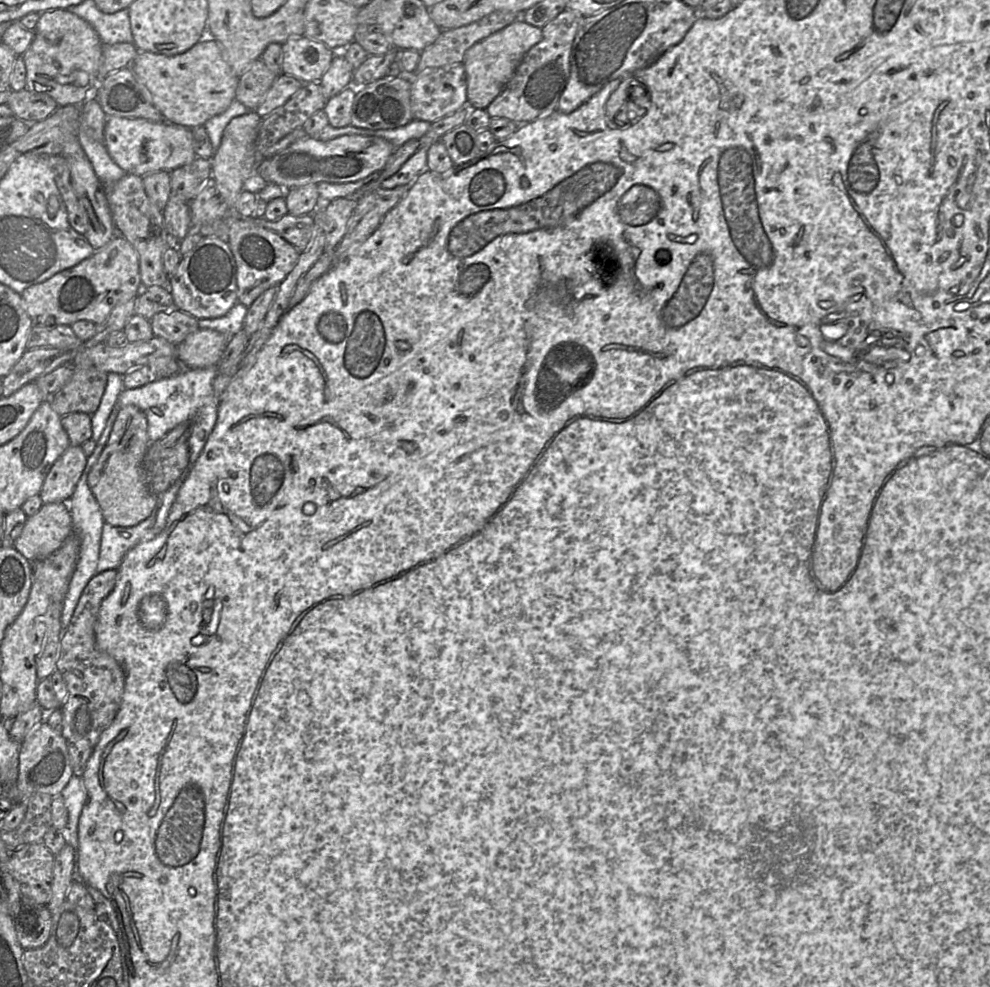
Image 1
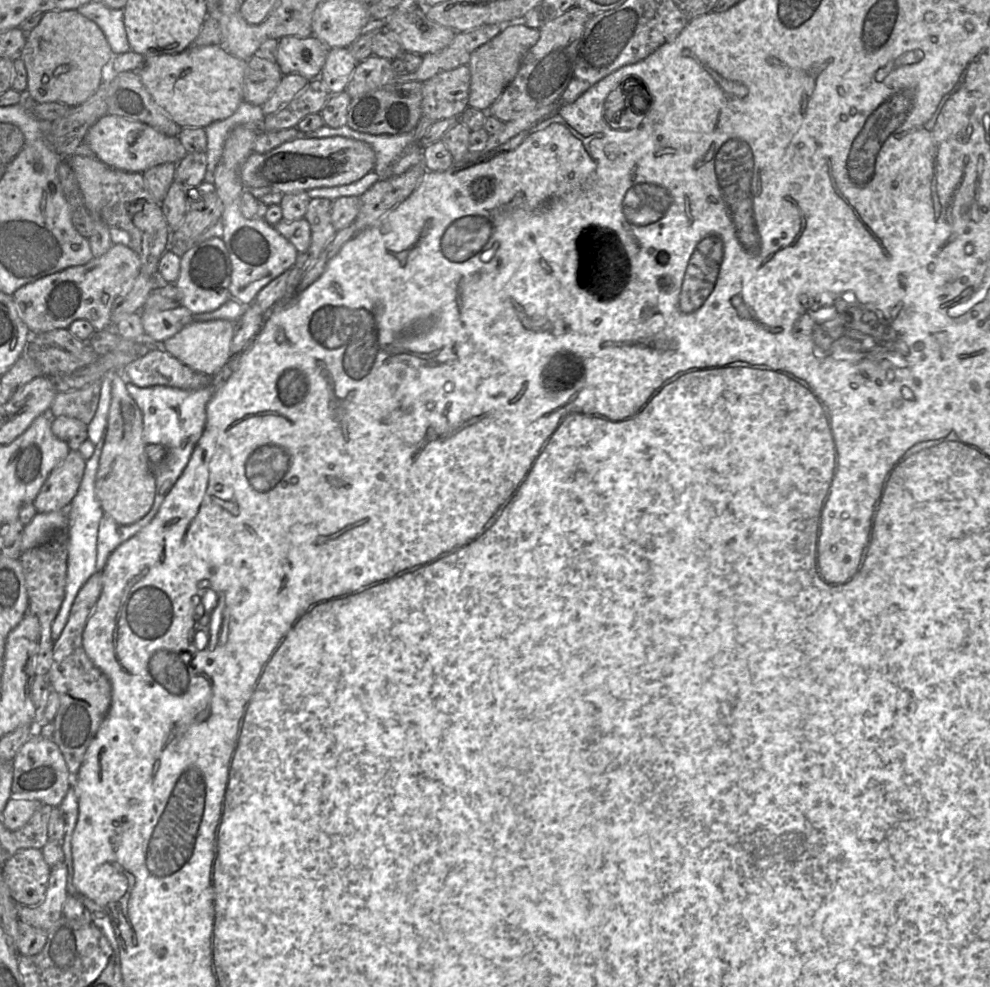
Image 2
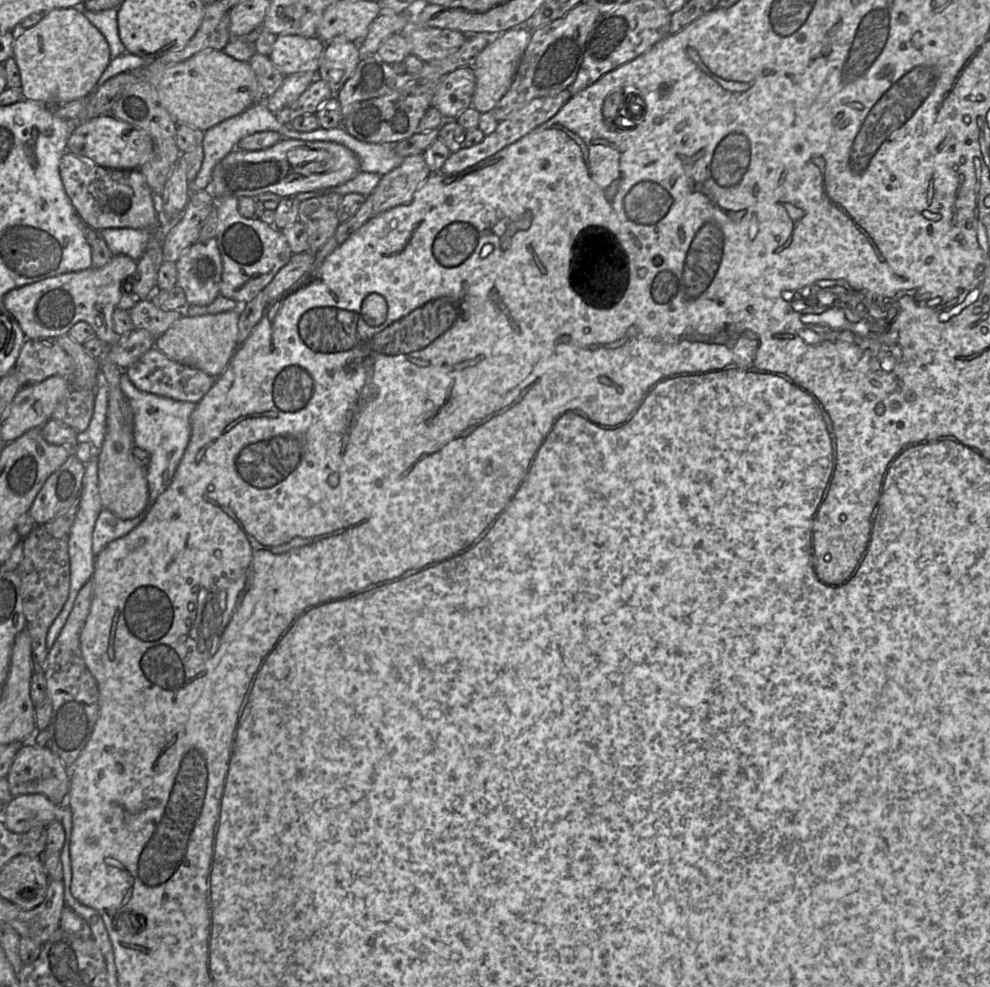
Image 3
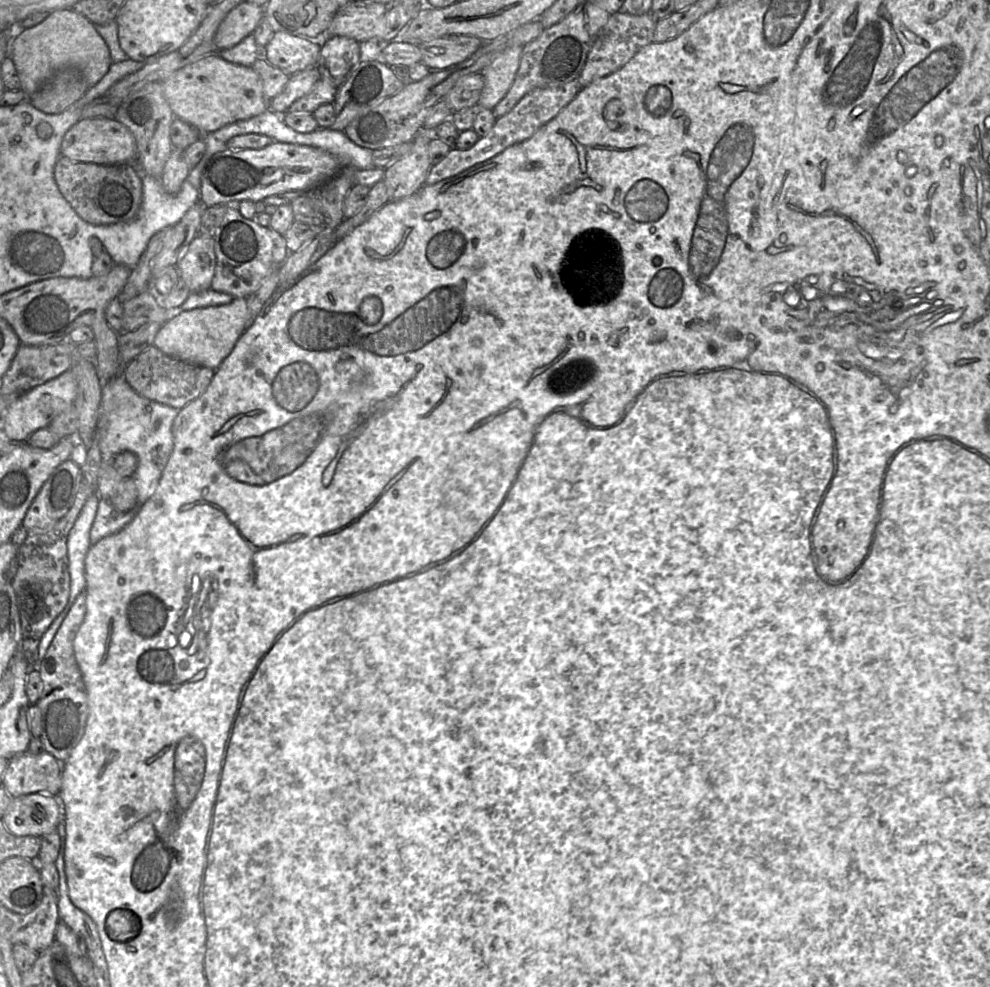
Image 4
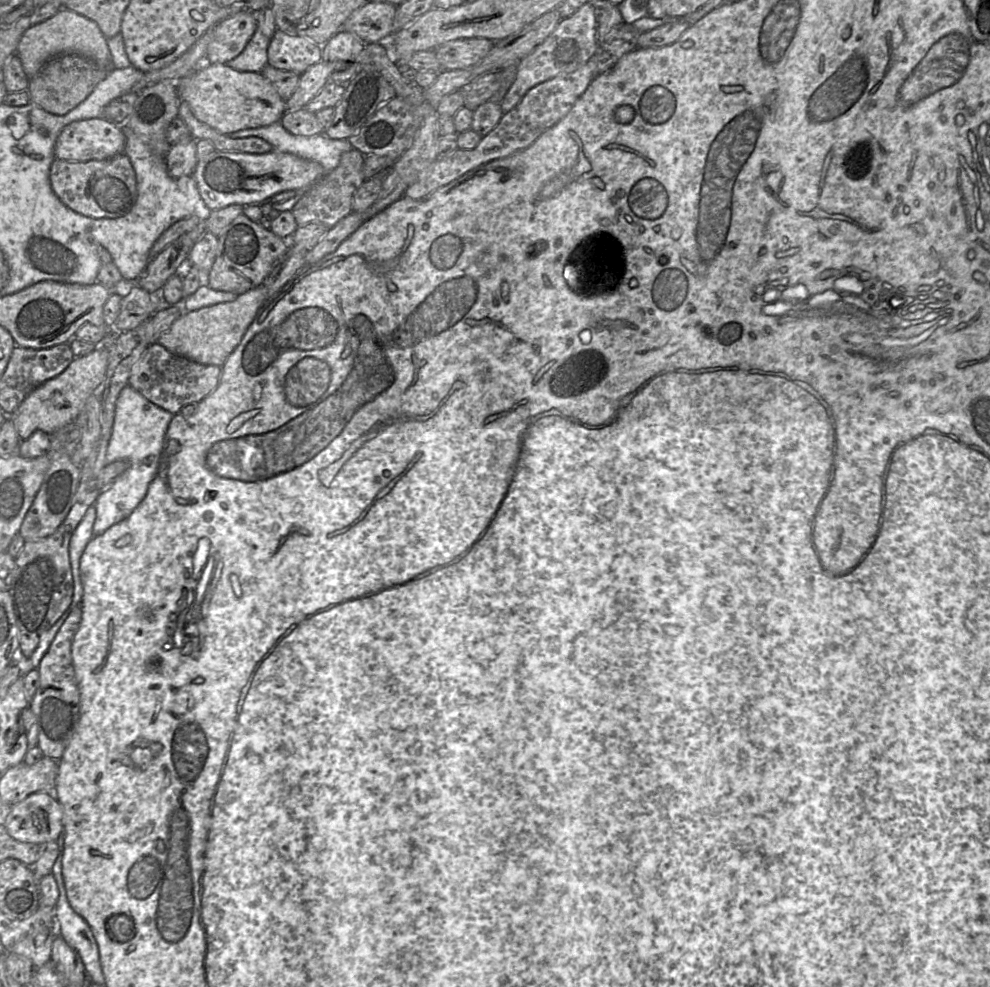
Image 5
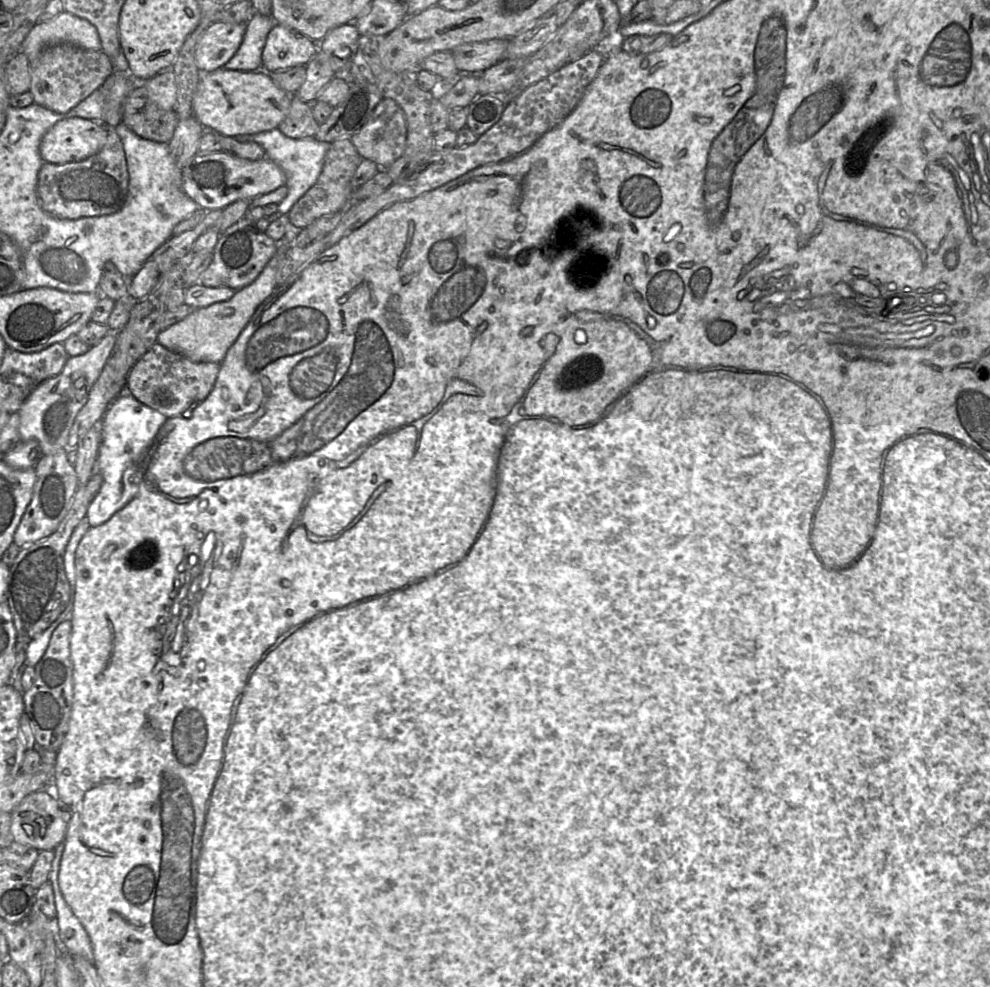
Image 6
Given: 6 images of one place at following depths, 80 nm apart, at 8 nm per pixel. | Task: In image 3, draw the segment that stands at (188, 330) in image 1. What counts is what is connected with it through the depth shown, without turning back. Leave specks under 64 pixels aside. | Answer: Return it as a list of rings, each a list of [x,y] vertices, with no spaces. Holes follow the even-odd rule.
[[[150,299],[139,301],[129,310],[135,329],[149,331],[155,338],[162,335],[175,321],[183,316],[181,310],[162,310]]]

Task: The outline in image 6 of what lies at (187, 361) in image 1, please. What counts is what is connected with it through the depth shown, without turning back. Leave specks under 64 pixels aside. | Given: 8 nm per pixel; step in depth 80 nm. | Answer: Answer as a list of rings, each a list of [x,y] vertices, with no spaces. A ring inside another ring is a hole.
[[[292,231],[287,239],[278,243],[276,254],[251,284],[236,291],[231,299],[197,309],[183,320],[161,331],[157,336],[157,343],[173,352],[183,355],[191,361],[220,364],[225,358],[228,349],[237,340],[256,309],[277,288],[276,272],[282,261],[282,254],[288,245],[292,243],[292,236],[295,232]]]

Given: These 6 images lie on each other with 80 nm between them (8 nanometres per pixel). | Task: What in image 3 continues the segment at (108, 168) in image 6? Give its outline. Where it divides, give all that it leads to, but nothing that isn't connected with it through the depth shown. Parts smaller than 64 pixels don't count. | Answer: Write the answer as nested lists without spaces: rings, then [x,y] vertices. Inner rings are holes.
[[[69,151],[60,160],[64,190],[80,219],[96,231],[105,228],[145,229],[160,235],[163,213],[159,197],[153,194],[139,169],[108,169]]]

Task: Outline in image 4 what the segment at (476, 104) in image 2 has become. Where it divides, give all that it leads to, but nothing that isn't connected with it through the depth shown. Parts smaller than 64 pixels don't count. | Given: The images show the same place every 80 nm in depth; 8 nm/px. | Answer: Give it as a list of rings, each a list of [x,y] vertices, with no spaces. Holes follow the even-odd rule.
[[[512,46],[499,52],[481,74],[485,84],[478,108],[493,110],[512,86],[519,69],[523,46]]]

